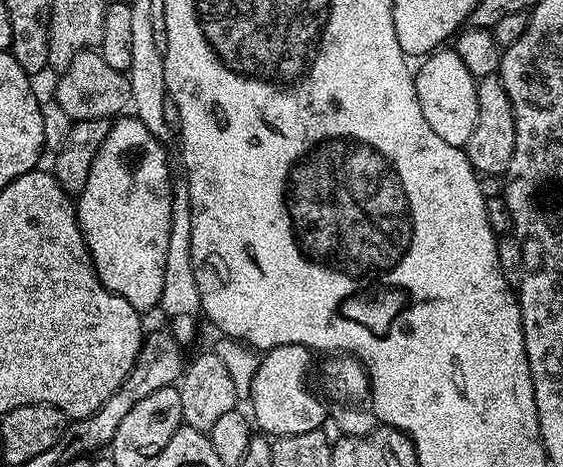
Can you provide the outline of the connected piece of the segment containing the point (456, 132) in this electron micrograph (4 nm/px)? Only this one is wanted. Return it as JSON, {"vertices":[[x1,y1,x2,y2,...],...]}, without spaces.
{"vertices":[[441,48,433,50,423,59,424,62,415,71,418,104,422,104,422,116,426,116,426,124,434,128,435,134,442,136,446,144,454,144,463,148,470,140,478,120,477,79,462,64,462,58,455,49]]}

